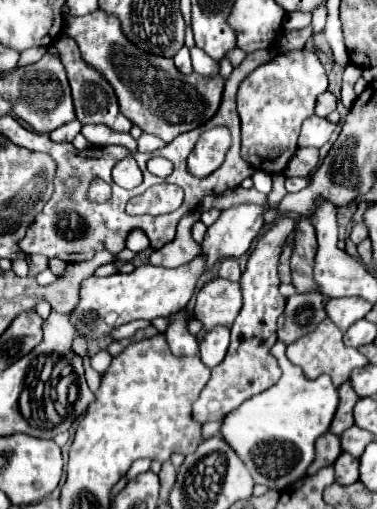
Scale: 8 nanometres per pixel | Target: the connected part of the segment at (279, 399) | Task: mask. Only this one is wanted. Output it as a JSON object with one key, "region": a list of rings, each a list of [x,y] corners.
{"region":[[[281,339],[273,345],[273,357],[277,357],[279,367],[283,369],[279,383],[259,395],[253,395],[245,403],[241,403],[235,411],[231,411],[223,419],[223,427],[219,431],[225,437],[225,441],[237,451],[237,455],[241,455],[241,459],[249,467],[255,483],[267,485],[269,489],[285,489],[287,485],[305,477],[307,467],[315,459],[315,439],[319,435],[323,435],[325,431],[329,431],[329,425],[331,425],[333,415],[339,405],[339,393],[337,393],[337,387],[333,385],[331,377],[321,375],[317,379],[307,379],[303,375],[303,371],[285,357],[285,349],[287,349],[287,345]]]}

